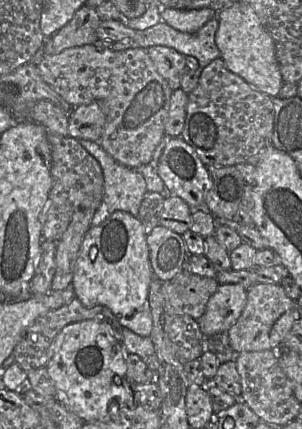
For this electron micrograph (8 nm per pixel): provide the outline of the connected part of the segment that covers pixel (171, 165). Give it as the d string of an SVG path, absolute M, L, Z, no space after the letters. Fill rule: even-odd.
M171 137L159 158L158 173L163 180L167 193L176 195L183 199L191 208L191 214L193 210L205 209L205 196L212 187L212 181L207 170L207 166L198 157L195 150L184 141L182 137Z

